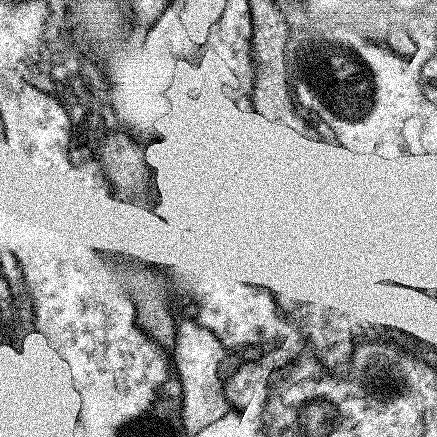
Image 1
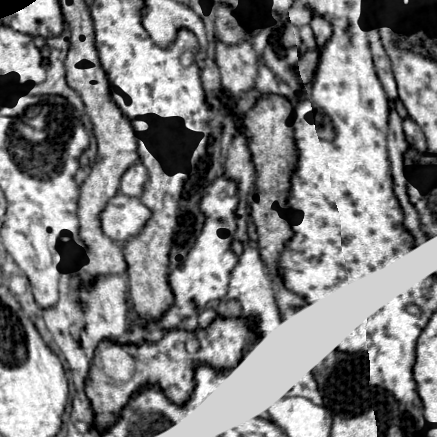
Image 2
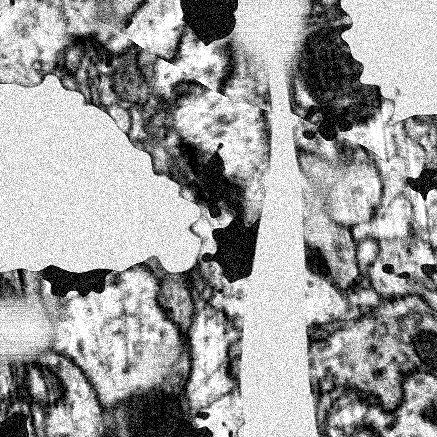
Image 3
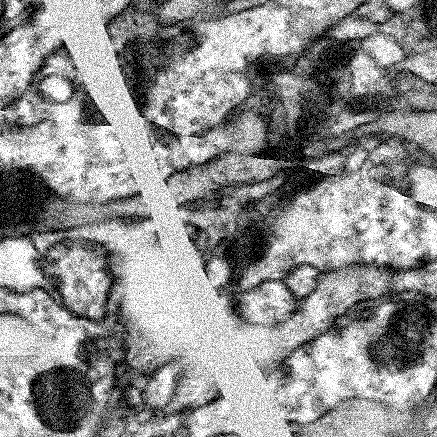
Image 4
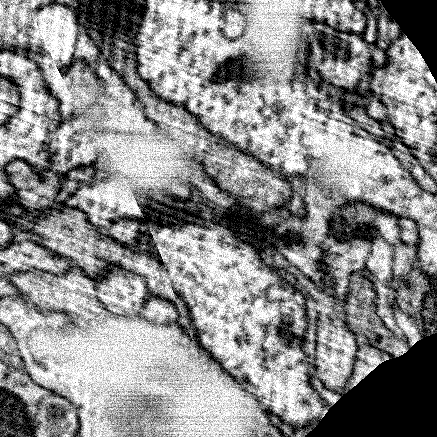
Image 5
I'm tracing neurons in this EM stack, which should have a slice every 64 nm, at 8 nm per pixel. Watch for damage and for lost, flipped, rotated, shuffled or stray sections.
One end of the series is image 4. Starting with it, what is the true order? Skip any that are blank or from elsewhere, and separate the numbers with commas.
4, 5, 2, 1, 3

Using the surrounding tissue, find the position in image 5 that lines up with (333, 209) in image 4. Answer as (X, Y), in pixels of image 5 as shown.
(221, 260)

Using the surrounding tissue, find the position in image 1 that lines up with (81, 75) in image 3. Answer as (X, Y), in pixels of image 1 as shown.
(70, 65)

